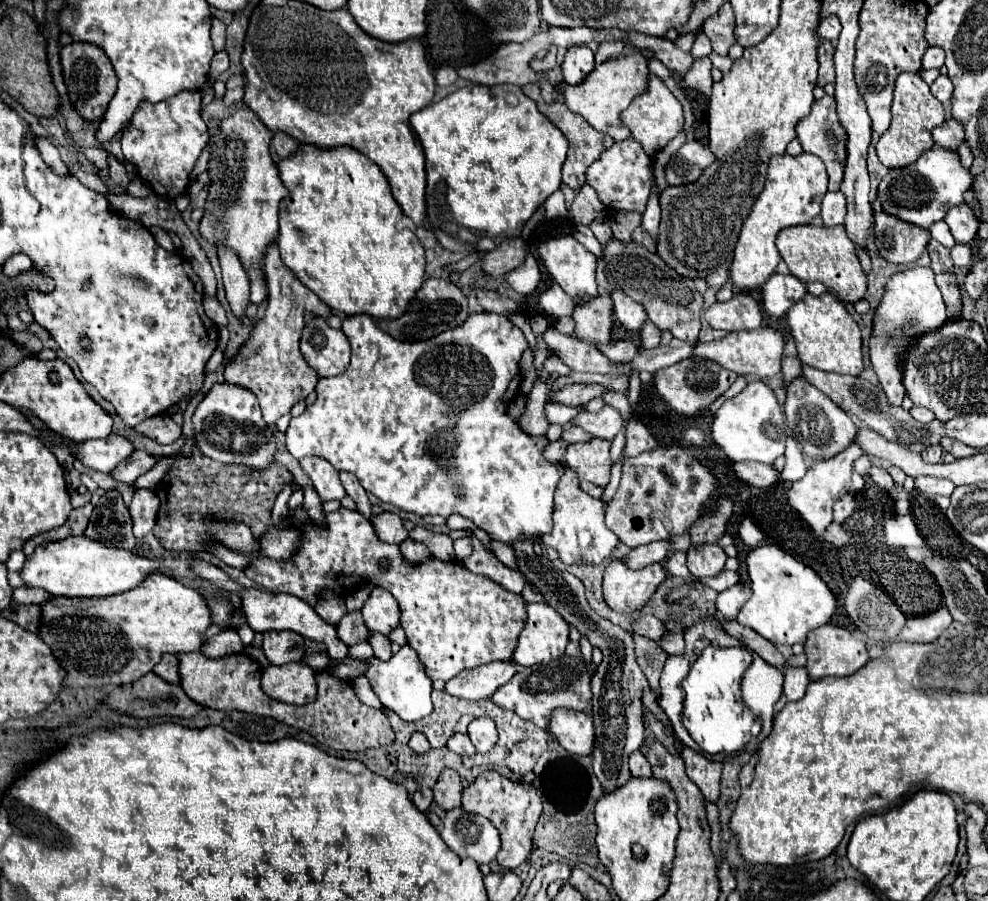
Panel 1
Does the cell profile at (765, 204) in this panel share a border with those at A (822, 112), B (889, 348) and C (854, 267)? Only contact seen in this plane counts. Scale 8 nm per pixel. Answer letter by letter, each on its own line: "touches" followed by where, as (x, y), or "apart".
A: touches (823, 165)
B: apart
C: touches (780, 231)

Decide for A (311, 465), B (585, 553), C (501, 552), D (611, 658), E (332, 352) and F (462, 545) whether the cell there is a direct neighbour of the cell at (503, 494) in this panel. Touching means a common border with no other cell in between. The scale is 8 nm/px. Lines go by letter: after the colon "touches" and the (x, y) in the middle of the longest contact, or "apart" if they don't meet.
A: touches (321, 457)
B: touches (552, 504)
C: touches (499, 540)
D: touches (520, 538)
E: touches (349, 360)
F: apart

